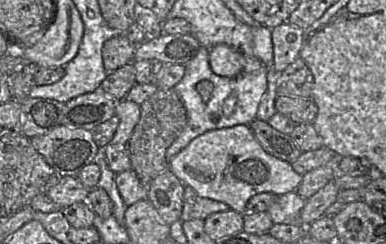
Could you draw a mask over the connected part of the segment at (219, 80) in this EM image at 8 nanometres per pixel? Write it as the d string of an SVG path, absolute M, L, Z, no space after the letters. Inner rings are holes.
M201 45L196 55L185 64L185 74L182 79L175 85L175 87L173 87L184 103L187 111L188 122L181 135L168 148L166 152L167 160L169 161L172 157L184 149L193 139L204 134L205 132L230 128L238 125L249 125L252 121L254 121L256 119L259 103L268 87L267 74L268 68L261 64L261 66L256 68L256 71L251 71L251 73L246 69L246 67L244 67L242 73L236 77L230 78L216 75L211 70L209 64L209 49ZM202 80L210 81L214 86L211 97L206 102L203 100L201 94L197 91L196 88L196 85Z

